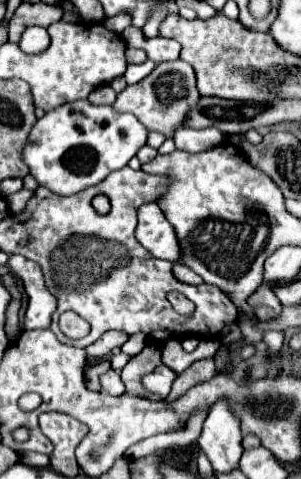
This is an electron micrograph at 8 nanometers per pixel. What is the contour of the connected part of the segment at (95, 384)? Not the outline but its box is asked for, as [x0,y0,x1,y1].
[84,360,110,392]

